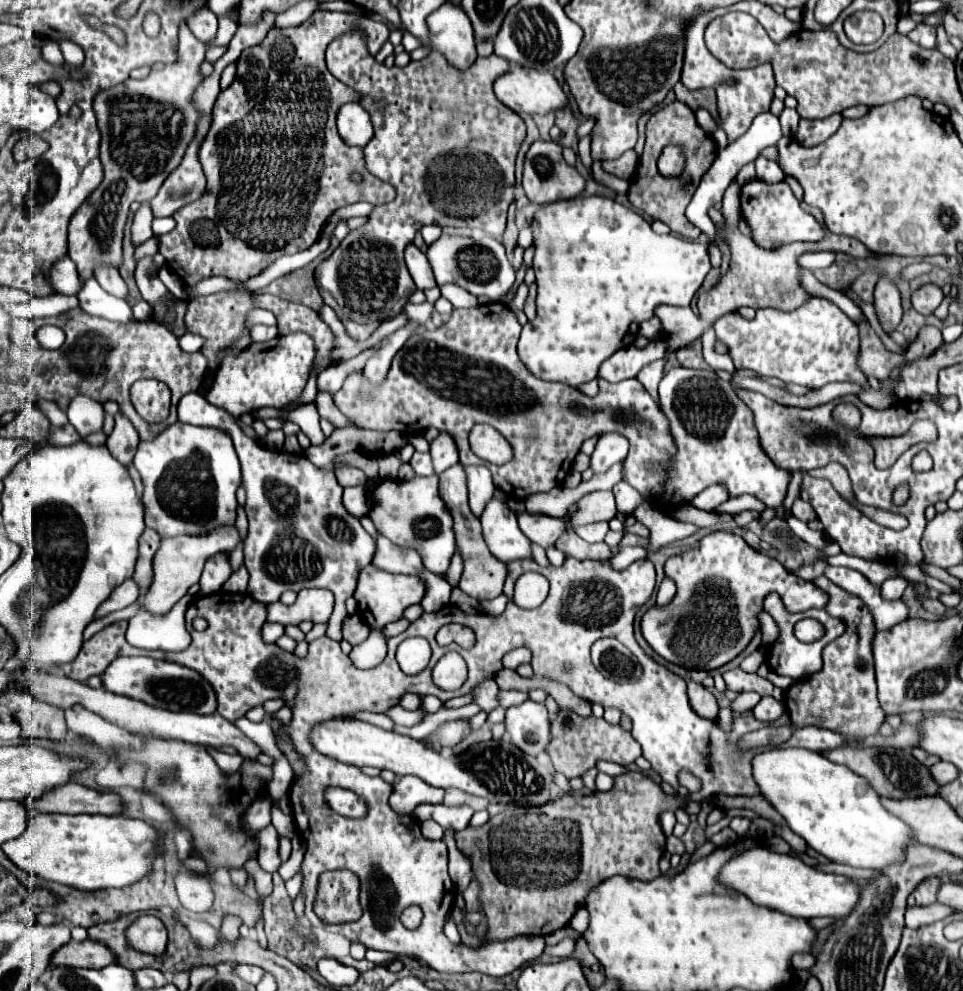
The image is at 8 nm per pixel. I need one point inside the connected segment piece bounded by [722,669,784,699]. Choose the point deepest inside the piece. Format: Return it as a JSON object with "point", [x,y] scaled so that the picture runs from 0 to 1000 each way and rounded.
{"point":[764,686]}

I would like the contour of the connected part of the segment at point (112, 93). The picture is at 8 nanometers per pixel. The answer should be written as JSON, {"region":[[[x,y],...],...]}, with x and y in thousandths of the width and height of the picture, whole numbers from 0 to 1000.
{"region":[[[187,25],[187,47],[185,47],[185,62],[172,66],[166,72],[158,72],[154,78],[141,82],[133,80],[125,86],[118,86],[114,90],[108,90],[98,100],[98,114],[102,120],[102,130],[106,134],[104,142],[104,162],[108,169],[108,183],[104,185],[104,191],[91,199],[91,203],[77,215],[73,229],[71,229],[71,259],[79,265],[83,286],[87,288],[89,282],[96,280],[96,267],[100,263],[104,265],[118,265],[125,267],[127,263],[127,231],[133,219],[133,209],[137,203],[154,203],[158,201],[170,181],[187,166],[193,148],[204,136],[204,126],[208,120],[208,112],[201,108],[199,96],[204,94],[206,86],[212,82],[212,76],[208,74],[208,66],[212,62],[214,45],[204,41],[204,37],[197,33],[195,25]]]}

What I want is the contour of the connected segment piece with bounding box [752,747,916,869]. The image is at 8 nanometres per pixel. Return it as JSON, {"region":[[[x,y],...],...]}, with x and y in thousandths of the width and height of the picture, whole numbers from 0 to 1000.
{"region":[[[800,756],[783,764],[781,768],[781,780],[785,790],[789,792],[789,798],[793,806],[798,806],[804,816],[816,826],[818,835],[837,847],[837,851],[849,859],[852,863],[860,865],[866,871],[876,871],[885,875],[897,875],[897,877],[918,877],[922,873],[933,873],[941,869],[941,857],[951,851],[949,839],[930,822],[918,816],[914,802],[906,796],[906,792],[885,780],[876,772],[868,772],[860,768],[856,762],[843,760],[839,756]]]}

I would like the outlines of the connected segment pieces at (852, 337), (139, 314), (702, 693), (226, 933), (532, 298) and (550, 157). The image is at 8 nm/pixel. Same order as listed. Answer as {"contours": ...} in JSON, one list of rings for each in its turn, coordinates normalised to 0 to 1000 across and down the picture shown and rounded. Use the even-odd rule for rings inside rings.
{"contours":[[[[841,300],[825,314],[802,310],[787,312],[785,320],[779,324],[766,316],[756,316],[741,326],[741,332],[746,342],[756,348],[764,372],[781,372],[793,380],[808,380],[814,386],[827,386],[841,393],[856,391],[864,384],[885,384],[896,392],[892,403],[911,413],[920,413],[933,405],[930,399],[901,391],[901,380],[891,370],[891,328],[860,302]]],[[[152,304],[141,306],[141,308],[137,310],[137,314],[139,314],[139,322],[143,322],[143,324],[152,324],[152,322],[158,320],[158,310],[156,310]]],[[[714,687],[714,703],[719,707],[719,715],[733,726],[744,726],[748,715],[742,702],[727,689]]],[[[235,925],[233,931],[231,931],[231,937],[228,937],[228,943],[235,948],[235,950],[247,950],[249,948],[249,937],[251,929],[247,925]]],[[[550,288],[550,298],[548,298],[548,302],[546,302],[544,316],[546,316],[548,324],[552,324],[552,322],[557,320],[557,288]]],[[[557,142],[552,144],[550,152],[546,154],[546,164],[544,164],[544,181],[542,189],[546,193],[546,199],[552,205],[573,205],[579,201],[596,201],[609,191],[609,181],[592,169],[586,158],[584,158],[584,148],[575,142]]]]}

